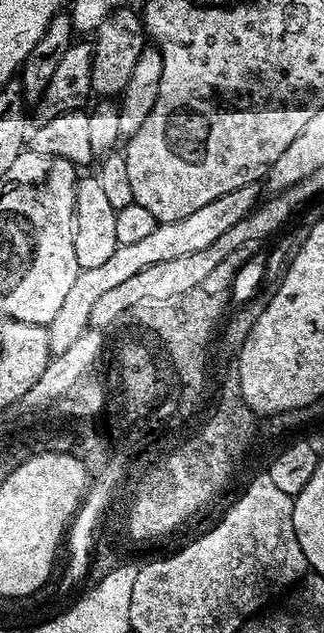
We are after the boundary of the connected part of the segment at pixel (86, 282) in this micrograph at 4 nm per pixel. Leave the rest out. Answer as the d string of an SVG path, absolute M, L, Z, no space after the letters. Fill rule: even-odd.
M257 184L236 187L236 191L212 199L212 203L200 207L200 211L192 211L192 215L184 215L184 219L161 222L137 243L118 244L116 251L112 251L112 255L104 259L104 263L81 270L76 275L72 288L68 290L60 311L56 311L56 319L49 323L51 354L57 355L66 351L76 339L86 333L90 328L93 304L110 288L117 287L131 275L144 271L144 267L152 267L152 263L164 263L164 259L176 259L179 255L192 255L192 251L200 251L203 247L216 243L216 239L220 239L220 235L224 235L228 227L240 223L240 219L244 219L256 208L260 201L258 188Z

